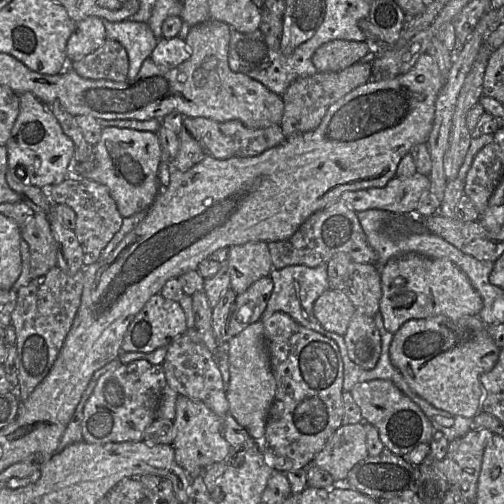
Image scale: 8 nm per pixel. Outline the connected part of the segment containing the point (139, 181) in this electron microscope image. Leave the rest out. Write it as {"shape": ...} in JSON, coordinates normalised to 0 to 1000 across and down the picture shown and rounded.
{"shape":[[[208,252],[202,256],[198,278],[187,290],[185,312],[188,317],[187,333],[179,341],[175,341],[171,347],[151,347],[151,349],[165,349],[165,353],[173,353],[183,359],[208,367],[214,373],[216,383],[220,391],[226,395],[232,415],[244,433],[258,431],[280,419],[294,419],[294,415],[300,411],[300,407],[306,403],[308,395],[312,393],[313,385],[317,383],[313,335],[315,335],[315,327],[319,319],[323,317],[323,304],[321,304],[317,282],[315,282],[313,268],[310,262],[274,260],[274,258],[232,254],[232,252]]]}

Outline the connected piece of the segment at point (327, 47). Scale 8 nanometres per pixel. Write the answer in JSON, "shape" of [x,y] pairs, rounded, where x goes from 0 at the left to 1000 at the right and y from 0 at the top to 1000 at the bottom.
{"shape":[[[659,79],[637,89],[621,107],[619,123],[633,145],[673,143],[736,103],[728,83]]]}

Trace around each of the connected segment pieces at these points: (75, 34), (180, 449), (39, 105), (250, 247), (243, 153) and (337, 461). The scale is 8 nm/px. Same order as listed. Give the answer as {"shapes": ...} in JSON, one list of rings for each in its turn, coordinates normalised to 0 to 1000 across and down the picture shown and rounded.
{"shapes":[[[[175,34],[149,44],[131,91],[135,125],[185,105],[210,79],[208,54],[200,36]]],[[[355,784],[349,794],[349,825],[343,833],[347,869],[341,877],[347,915],[377,950],[429,917],[444,915],[458,883],[440,859],[440,829],[415,812],[403,798]]],[[[63,185],[38,187],[38,196],[38,226],[12,286],[16,333],[52,331],[56,363],[93,379],[93,375],[119,365],[137,349],[147,323],[147,284],[125,262],[119,244],[103,222]]],[[[504,478],[454,492],[456,571],[474,585],[542,534],[532,480]]],[[[365,232],[363,250],[403,292],[411,308],[438,317],[512,310],[536,294],[558,288],[567,278],[556,248],[498,256],[472,238],[431,242],[407,232]]],[[[724,837],[677,843],[621,909],[619,921],[647,933],[667,958],[683,958],[692,935],[730,905]]]]}

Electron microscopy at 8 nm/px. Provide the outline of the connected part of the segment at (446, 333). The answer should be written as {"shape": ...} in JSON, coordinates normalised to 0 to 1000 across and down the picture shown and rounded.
{"shape":[[[877,625],[815,633],[782,661],[774,714],[812,768],[857,806],[938,829],[954,815],[960,790],[952,752],[978,732],[994,696],[966,653],[968,645],[948,625],[905,635]]]}

